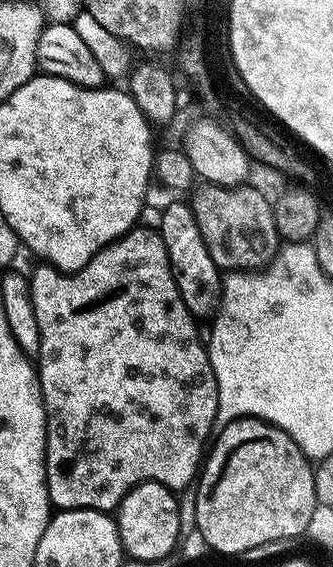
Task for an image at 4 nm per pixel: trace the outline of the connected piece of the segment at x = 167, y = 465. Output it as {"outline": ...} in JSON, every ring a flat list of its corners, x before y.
{"outline":[[135,226,114,243,100,249,100,253,96,253,96,257,92,257,92,261,88,261,88,265,78,271,67,273,57,271,49,265,38,265,34,275,29,276,32,309,36,309,36,325,40,325,40,349,36,356,36,366,46,410,46,484,51,504,63,511,92,509,113,512,122,498,141,483,163,483,169,491,185,492,200,474,212,432,215,430,218,386,210,364,210,352,207,344,198,340,198,327,194,324,197,323,196,316,190,312,188,305,184,305,180,289,176,289,176,281,172,277,168,261,168,249,162,236,153,226,142,226]]}

